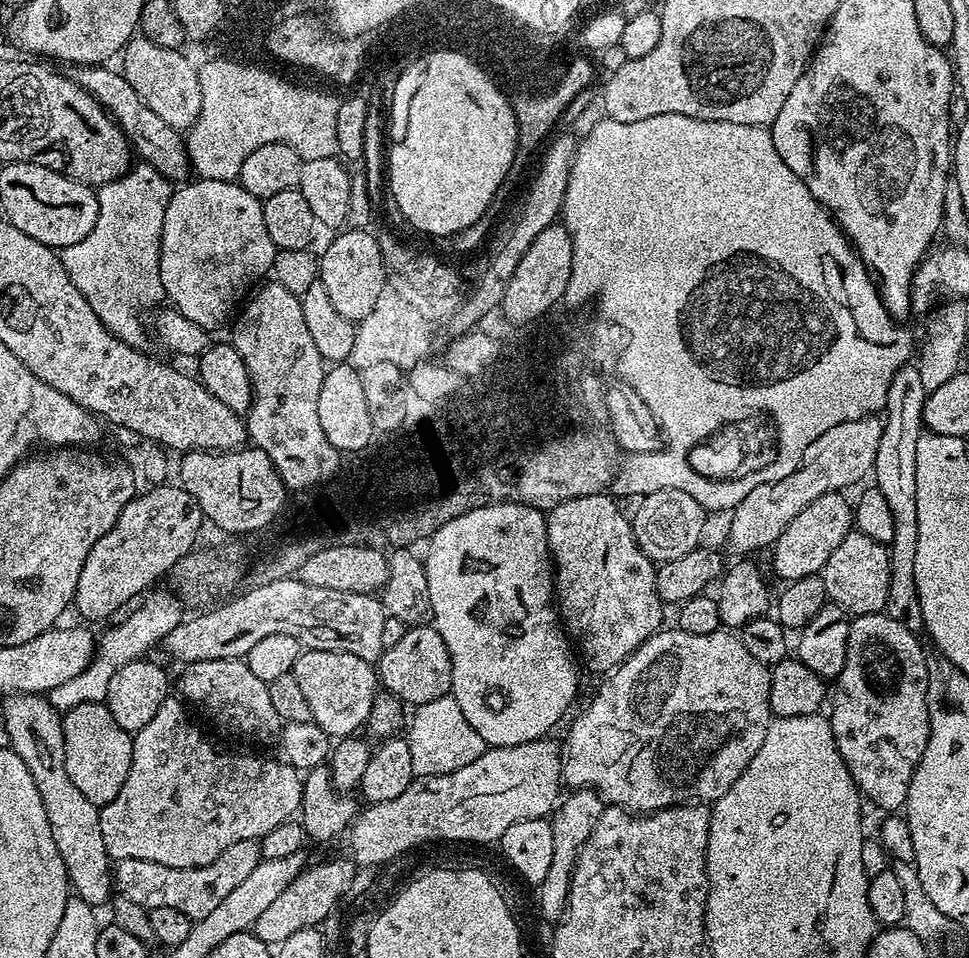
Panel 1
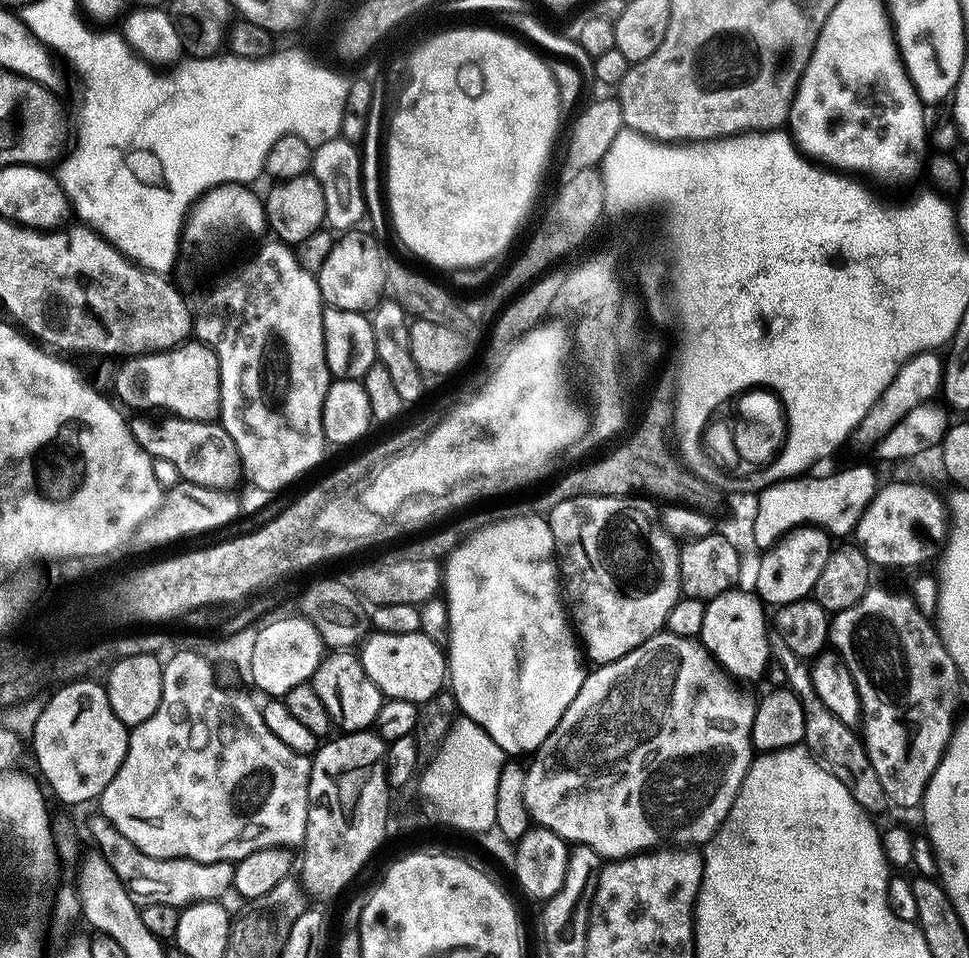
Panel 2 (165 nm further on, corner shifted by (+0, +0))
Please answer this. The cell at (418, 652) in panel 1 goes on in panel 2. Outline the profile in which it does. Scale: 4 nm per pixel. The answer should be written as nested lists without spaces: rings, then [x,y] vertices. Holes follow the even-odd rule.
[[[373,631],[363,641],[358,655],[366,674],[374,686],[378,686],[381,697],[389,700],[405,700],[421,706],[445,687],[448,676],[445,649],[421,631],[414,634],[382,634]]]

